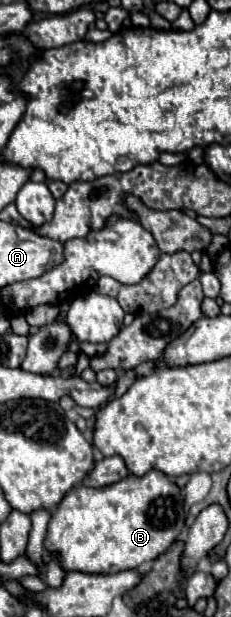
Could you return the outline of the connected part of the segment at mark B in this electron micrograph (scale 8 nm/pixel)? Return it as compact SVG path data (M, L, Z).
M149 470L145 476L129 474L103 488L75 486L69 490L51 514L43 546L57 556L65 572L115 574L161 556L181 534L185 516L187 508L183 506L179 486L163 472Z

